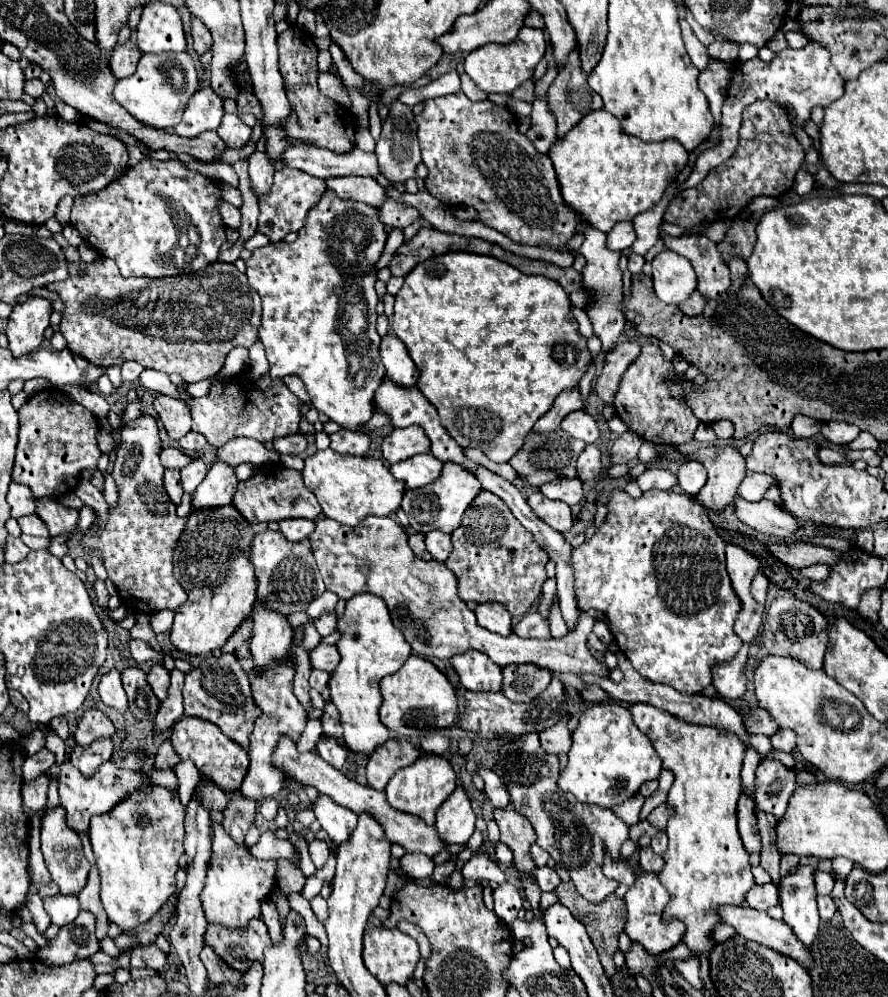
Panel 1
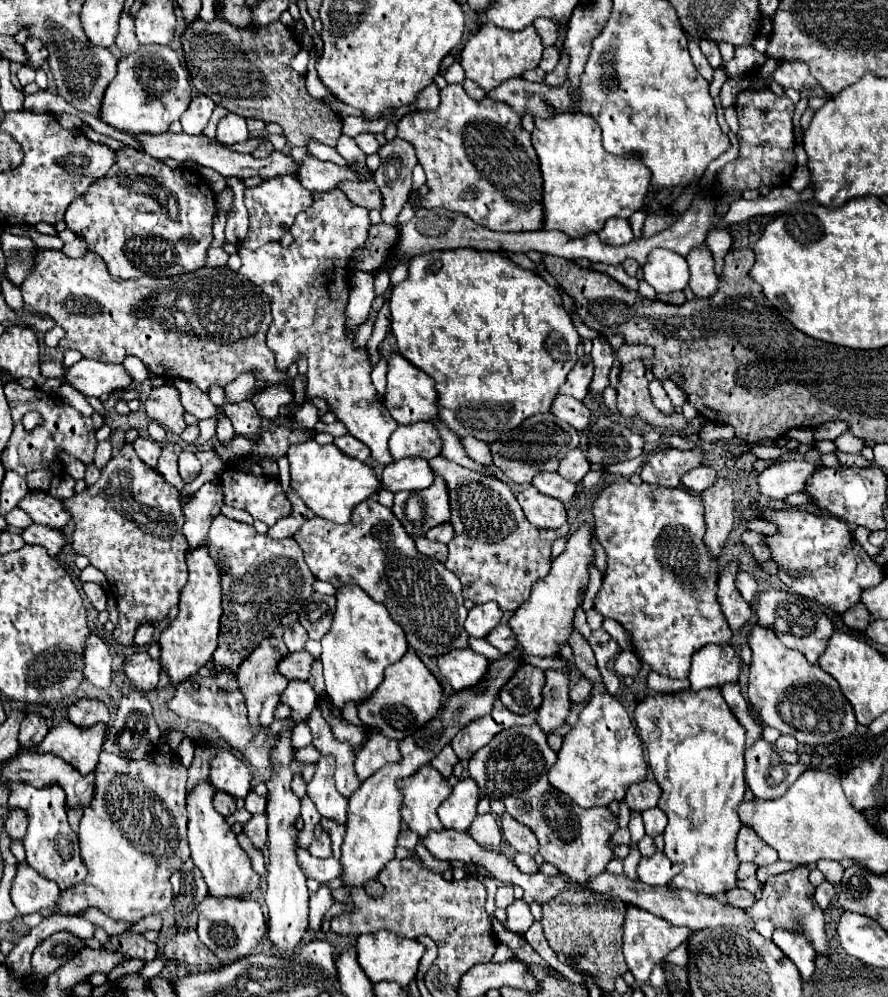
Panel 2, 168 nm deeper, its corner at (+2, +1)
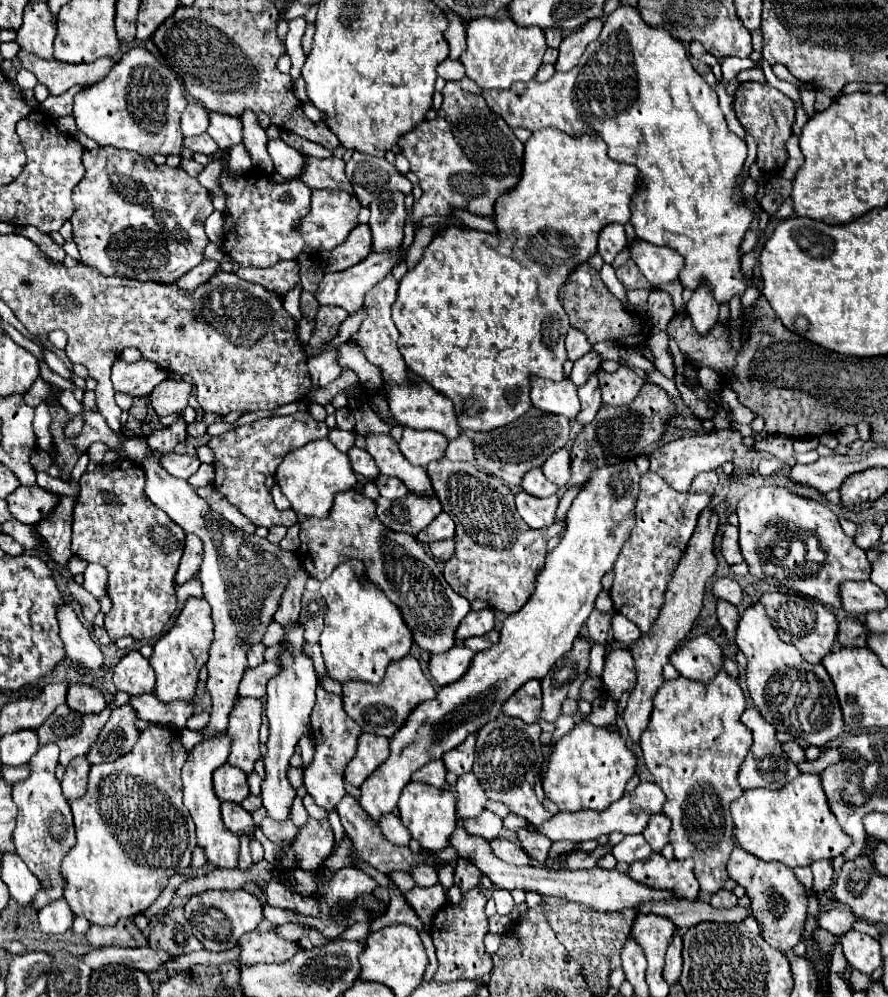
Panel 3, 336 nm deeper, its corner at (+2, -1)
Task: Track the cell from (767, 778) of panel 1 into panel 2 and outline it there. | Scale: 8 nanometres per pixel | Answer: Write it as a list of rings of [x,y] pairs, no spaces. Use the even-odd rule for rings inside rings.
[[[763,738],[745,752],[745,780],[755,798],[775,800],[791,788],[807,764],[785,764]]]

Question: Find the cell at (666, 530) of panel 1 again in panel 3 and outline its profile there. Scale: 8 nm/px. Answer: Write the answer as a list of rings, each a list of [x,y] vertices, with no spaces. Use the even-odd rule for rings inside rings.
[[[645,472],[641,476],[641,492],[635,508],[637,524],[615,562],[615,580],[611,588],[615,610],[633,620],[641,628],[641,632],[647,632],[659,616],[667,582],[671,580],[671,574],[683,550],[687,548],[687,542],[697,526],[699,512],[709,504],[709,500],[709,494],[681,494],[673,490],[655,472]]]

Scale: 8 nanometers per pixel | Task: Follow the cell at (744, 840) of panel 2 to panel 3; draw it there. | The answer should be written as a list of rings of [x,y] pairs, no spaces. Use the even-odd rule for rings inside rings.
[[[737,846],[727,862],[727,872],[729,878],[743,886],[747,896],[751,898],[751,910],[755,920],[759,922],[763,940],[771,946],[777,946],[783,954],[797,946],[807,918],[807,892],[805,886],[795,878],[793,870],[783,866],[781,862],[763,862]]]

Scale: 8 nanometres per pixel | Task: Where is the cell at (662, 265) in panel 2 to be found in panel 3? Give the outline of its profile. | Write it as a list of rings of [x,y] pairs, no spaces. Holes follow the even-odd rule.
[[[637,238],[629,244],[629,252],[641,274],[655,286],[677,280],[679,270],[683,268],[683,258],[679,258],[679,254],[675,254],[669,246],[655,246]]]

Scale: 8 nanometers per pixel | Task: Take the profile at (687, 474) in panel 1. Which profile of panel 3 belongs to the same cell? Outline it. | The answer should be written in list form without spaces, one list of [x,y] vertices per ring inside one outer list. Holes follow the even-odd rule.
[[[703,472],[703,474],[699,474],[699,476],[693,480],[691,490],[693,490],[693,492],[713,492],[715,486],[717,486],[717,482],[719,482],[719,478],[717,478],[715,472]]]

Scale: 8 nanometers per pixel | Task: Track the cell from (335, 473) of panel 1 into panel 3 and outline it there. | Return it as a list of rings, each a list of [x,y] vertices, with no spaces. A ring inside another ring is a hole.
[[[329,438],[313,440],[301,448],[297,448],[295,452],[289,452],[283,458],[283,462],[277,466],[275,480],[279,482],[285,498],[291,502],[291,510],[295,510],[297,514],[303,514],[303,516],[317,516],[317,518],[325,518],[329,514],[337,492],[355,488],[355,484],[357,484],[357,478],[351,470],[347,454],[339,452],[329,442]]]

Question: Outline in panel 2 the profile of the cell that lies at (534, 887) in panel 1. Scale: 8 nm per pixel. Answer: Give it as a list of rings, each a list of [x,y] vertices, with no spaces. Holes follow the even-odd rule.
[[[503,814],[501,816],[501,828],[503,828],[503,836],[505,840],[517,850],[517,852],[525,852],[525,854],[530,854],[534,856],[538,852],[538,841],[533,832],[519,824],[517,820],[513,820],[511,816]]]

